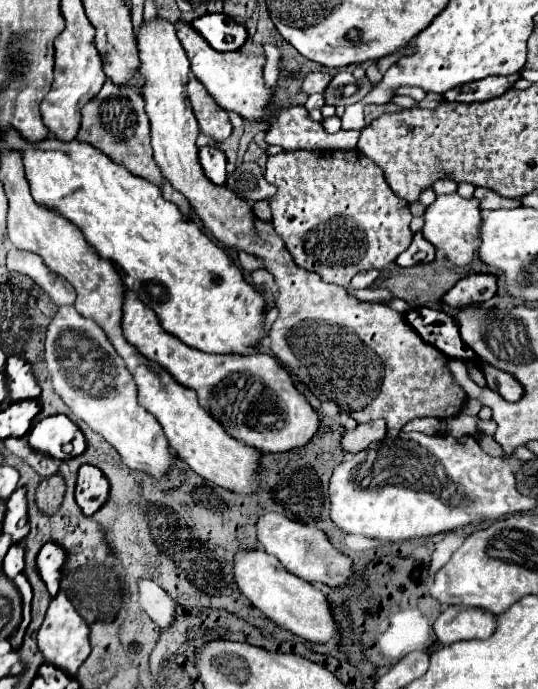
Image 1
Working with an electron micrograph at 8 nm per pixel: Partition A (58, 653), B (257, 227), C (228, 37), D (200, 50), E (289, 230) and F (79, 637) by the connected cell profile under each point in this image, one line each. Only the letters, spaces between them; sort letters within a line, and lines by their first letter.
A F
B
C
D
E

